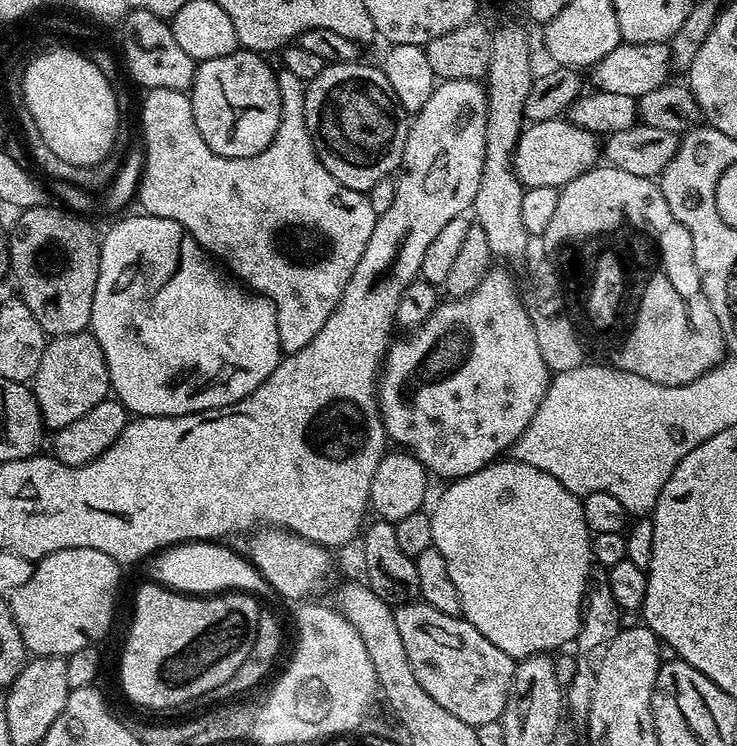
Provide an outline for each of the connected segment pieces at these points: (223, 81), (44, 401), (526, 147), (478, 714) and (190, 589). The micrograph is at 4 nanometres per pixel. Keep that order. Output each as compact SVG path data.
M237 50L222 58L201 61L196 68L195 80L190 89L192 117L199 141L210 147L216 156L241 160L264 152L274 138L281 120L281 95L274 68L270 68L263 55Z
M88 330L51 337L44 347L42 362L38 362L36 377L30 382L45 429L48 430L65 428L70 426L70 422L78 422L86 410L94 410L98 402L109 399L111 386L102 346L98 346L95 336Z
M567 118L543 120L537 124L529 123L520 134L516 144L516 156L512 166L516 177L525 188L534 186L550 186L561 189L570 183L578 174L586 174L597 167L602 156L602 144L595 133L582 130L582 126L574 126Z
M402 604L395 609L395 614L398 635L402 638L406 658L410 658L414 678L422 682L422 690L426 690L442 710L450 710L454 718L462 718L462 722L473 728L503 717L517 661L502 654L502 650L469 620L442 614L442 610L434 610L429 604Z
M189 542L165 548L147 561L149 581L163 584L174 592L185 594L223 594L246 592L261 601L273 599L270 582L252 565L247 555L231 552L220 542Z

